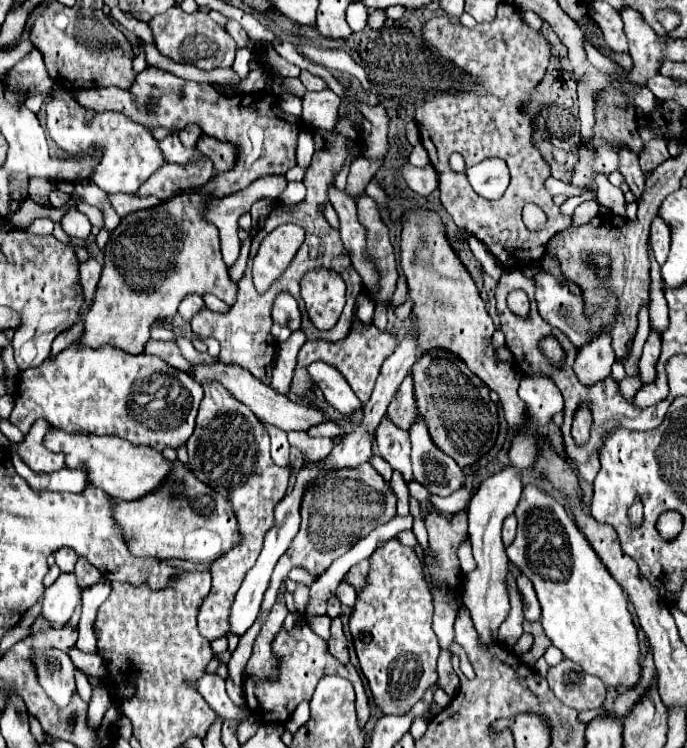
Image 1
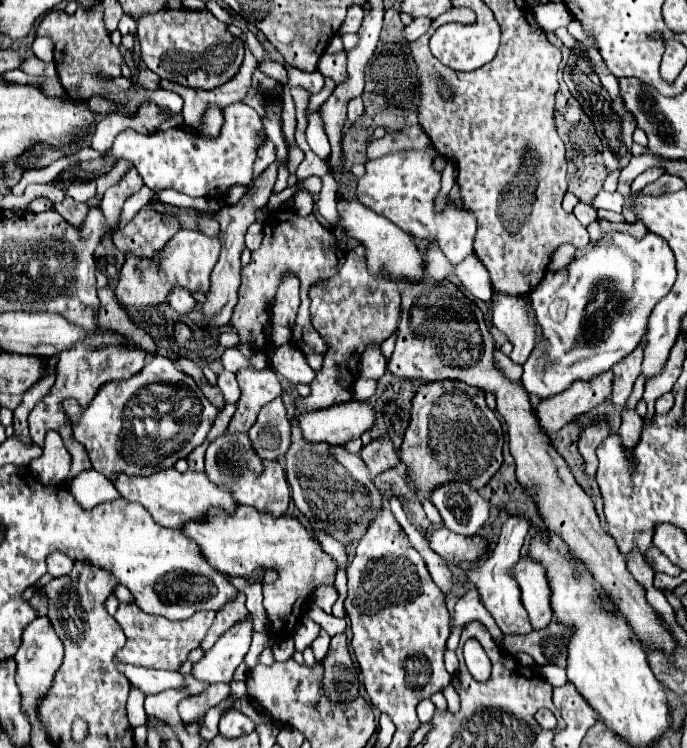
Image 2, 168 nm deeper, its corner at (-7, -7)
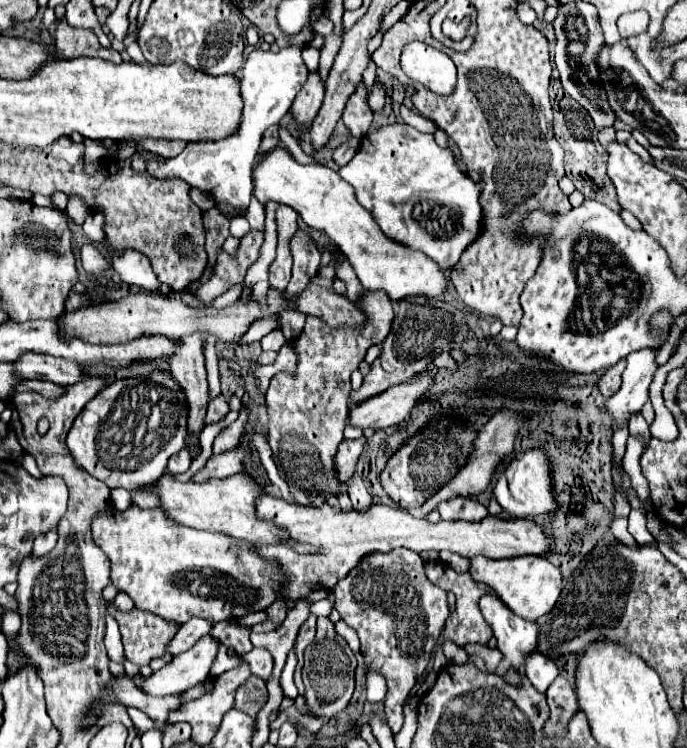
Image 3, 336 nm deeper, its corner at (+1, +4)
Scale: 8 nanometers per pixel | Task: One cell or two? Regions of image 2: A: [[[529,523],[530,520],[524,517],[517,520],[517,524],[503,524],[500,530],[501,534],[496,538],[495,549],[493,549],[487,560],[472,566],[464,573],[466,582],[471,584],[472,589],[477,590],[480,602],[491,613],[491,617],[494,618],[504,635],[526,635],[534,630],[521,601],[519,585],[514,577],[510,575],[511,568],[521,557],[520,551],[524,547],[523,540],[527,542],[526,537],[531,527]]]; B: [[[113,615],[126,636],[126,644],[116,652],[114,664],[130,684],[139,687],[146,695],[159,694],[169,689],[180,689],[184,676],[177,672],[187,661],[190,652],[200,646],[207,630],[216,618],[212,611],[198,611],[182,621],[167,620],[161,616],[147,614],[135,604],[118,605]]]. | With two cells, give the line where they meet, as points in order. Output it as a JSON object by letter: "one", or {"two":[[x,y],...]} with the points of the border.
{"A":"one","B":{"two":[[115,660],[137,666],[176,671]]}}

